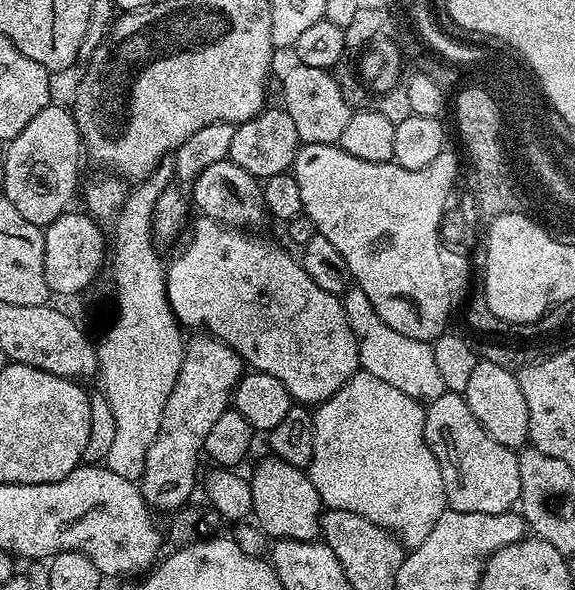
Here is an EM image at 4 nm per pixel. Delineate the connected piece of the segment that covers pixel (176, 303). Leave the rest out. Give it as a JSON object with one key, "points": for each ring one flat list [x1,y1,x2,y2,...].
{"points":[[201,215,199,219,192,224,192,233,188,236,188,245,185,246,180,255,174,257,170,262,167,261,166,264,164,281,168,291,168,304,172,308,172,313,176,316,176,321,185,329,207,330,216,339,230,345,244,359,244,363,249,369,265,372,274,378,278,378,278,382,282,382,282,386,286,386,286,390,292,395,293,401,305,406,318,405,338,390,342,390,342,386,346,386,348,379,356,372,361,371,361,364,358,342,355,341,354,331,351,330,350,323,347,322,346,314,343,312,341,297,335,292,322,290,322,286,318,286,318,282,314,282,314,278,306,271,303,263,297,257,295,260,290,253,283,252,274,241,264,240,262,237,256,236,260,234,253,234,248,230,227,227,206,215]]}

